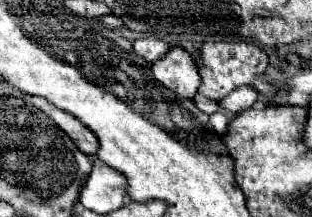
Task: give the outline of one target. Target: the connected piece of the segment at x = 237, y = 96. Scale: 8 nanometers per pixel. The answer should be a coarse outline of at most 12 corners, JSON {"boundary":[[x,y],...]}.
{"boundary":[[239,87],[219,101],[227,111],[239,113],[255,103],[253,87]]}

